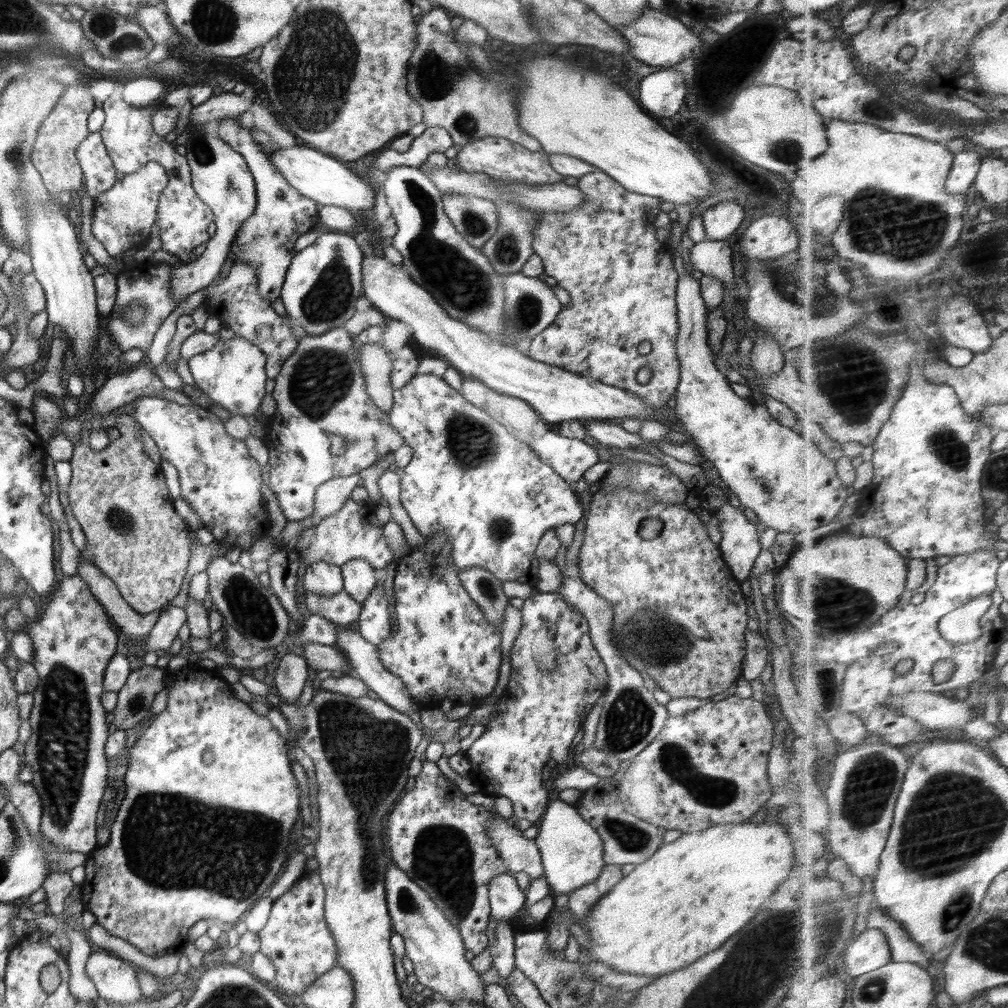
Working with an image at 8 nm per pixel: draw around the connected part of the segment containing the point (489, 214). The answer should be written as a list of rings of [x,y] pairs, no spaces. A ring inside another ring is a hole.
[[[444,195],[443,209],[461,237],[480,249],[497,231],[496,205],[477,196]]]

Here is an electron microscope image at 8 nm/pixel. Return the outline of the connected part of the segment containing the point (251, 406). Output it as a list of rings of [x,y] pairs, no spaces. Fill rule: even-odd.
[[[238,336],[230,340],[219,338],[210,350],[196,354],[188,361],[195,385],[203,390],[217,411],[224,415],[250,416],[260,409],[265,395],[267,360],[265,354],[249,340]]]

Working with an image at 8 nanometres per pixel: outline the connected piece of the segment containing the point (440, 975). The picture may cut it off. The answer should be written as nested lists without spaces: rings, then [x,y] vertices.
[[[388,862],[384,879],[387,909],[394,934],[402,936],[406,957],[413,964],[412,983],[434,992],[434,997],[450,1003],[471,1000],[483,1004],[485,985],[480,973],[475,972],[465,958],[466,948],[460,931],[444,916],[437,904],[400,867]]]

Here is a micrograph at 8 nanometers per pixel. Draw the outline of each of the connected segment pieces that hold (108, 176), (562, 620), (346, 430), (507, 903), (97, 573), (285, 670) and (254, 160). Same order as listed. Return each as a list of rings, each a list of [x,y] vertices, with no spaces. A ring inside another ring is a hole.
[[[90,133],[77,148],[76,156],[84,178],[83,188],[92,200],[118,181],[116,169],[99,133]]]
[[[536,592],[534,596],[524,600],[522,610],[522,626],[510,651],[511,673],[509,686],[512,694],[505,700],[506,712],[492,719],[486,725],[484,733],[465,751],[468,760],[470,777],[479,784],[480,790],[494,798],[505,796],[513,806],[513,822],[530,820],[538,824],[549,805],[548,789],[542,785],[542,770],[548,760],[556,760],[555,774],[563,774],[570,769],[569,760],[572,740],[576,732],[583,728],[588,713],[607,692],[609,676],[601,656],[592,644],[589,635],[588,621],[580,613],[574,611],[560,594]]]
[[[342,326],[319,335],[306,335],[291,357],[281,366],[275,376],[275,387],[271,393],[276,400],[276,412],[263,422],[265,436],[263,443],[269,450],[269,487],[278,500],[279,507],[287,521],[293,520],[302,524],[309,521],[314,513],[313,503],[318,486],[332,478],[346,478],[365,470],[379,459],[376,450],[379,420],[390,424],[389,414],[382,412],[369,397],[365,389],[365,378],[361,371],[359,354],[353,347],[352,337]],[[330,436],[344,436],[348,440],[346,452],[333,456],[330,453]]]
[[[504,873],[490,879],[489,907],[490,919],[514,921],[516,912],[522,908],[526,899],[524,891],[518,886],[515,875]]]
[[[80,556],[77,575],[84,579],[96,601],[104,607],[106,615],[118,631],[124,632],[130,642],[142,643],[150,634],[152,627],[162,615],[163,610],[150,614],[138,614],[126,602],[116,583],[108,578],[96,565]]]
[[[295,653],[284,655],[275,671],[276,685],[273,691],[286,702],[298,700],[304,690],[306,679],[310,676],[310,671],[311,668],[304,657]]]
[[[236,116],[234,118],[220,120],[218,136],[228,146],[232,147],[238,154],[241,154],[245,158],[249,171],[253,174],[255,180],[255,193],[257,196],[257,203],[253,213],[240,225],[240,230],[236,233],[236,238],[231,246],[231,250],[235,254],[235,260],[232,260],[232,263],[234,261],[245,262],[252,267],[256,267],[260,296],[264,300],[273,302],[276,298],[281,297],[281,288],[286,277],[286,271],[288,270],[292,257],[296,253],[293,248],[295,247],[297,238],[301,234],[313,230],[317,225],[317,202],[306,198],[288,184],[288,181],[278,172],[277,167],[269,161],[269,156],[266,151],[262,149],[260,144],[254,141],[251,130],[244,128]]]

